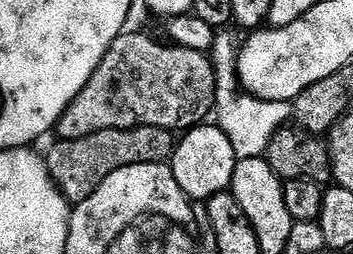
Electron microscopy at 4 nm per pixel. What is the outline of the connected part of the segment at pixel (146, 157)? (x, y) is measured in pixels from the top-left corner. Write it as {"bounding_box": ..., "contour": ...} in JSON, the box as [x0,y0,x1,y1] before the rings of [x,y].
{"bounding_box":[44,127,176,204],"contour":[[[133,127],[127,131],[101,131],[92,133],[92,137],[83,139],[68,139],[55,142],[50,152],[45,152],[44,162],[50,178],[58,186],[71,204],[83,203],[97,190],[109,175],[132,165],[148,165],[149,163],[166,163],[174,154],[176,135],[173,130],[165,127]]]}

